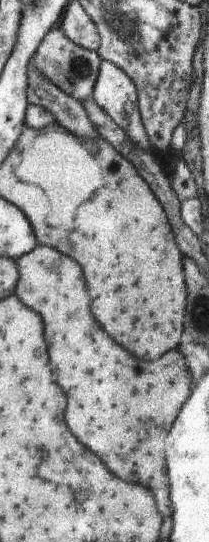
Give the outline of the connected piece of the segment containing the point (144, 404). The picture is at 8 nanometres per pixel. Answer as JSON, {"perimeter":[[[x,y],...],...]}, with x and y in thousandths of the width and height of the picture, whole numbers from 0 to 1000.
{"perimeter":[[[182,454],[172,463],[81,478],[96,489],[100,520],[81,544],[225,592],[225,625],[254,655],[254,685],[273,685],[273,703],[311,714],[330,729],[330,784],[368,795],[368,806],[464,832],[502,847],[512,862],[579,876],[579,884],[627,891],[675,891],[727,906],[751,906],[746,935],[770,952],[823,954],[818,902],[799,869],[799,799],[818,795],[837,769],[919,721],[919,688],[885,673],[876,651],[856,644],[809,648],[746,666],[675,664],[617,653],[522,614],[445,614],[464,589],[435,570],[435,544],[416,533],[416,515],[397,493],[330,470],[239,454]]]}

